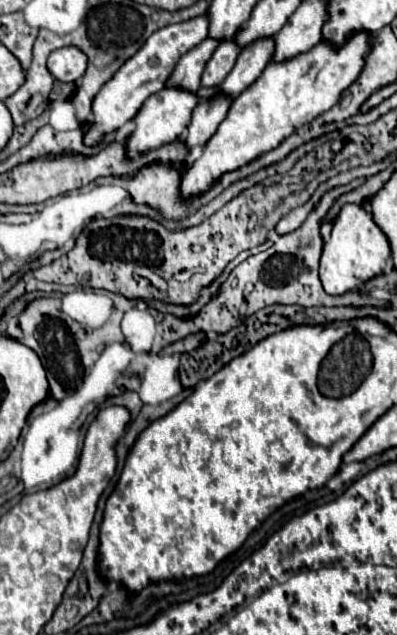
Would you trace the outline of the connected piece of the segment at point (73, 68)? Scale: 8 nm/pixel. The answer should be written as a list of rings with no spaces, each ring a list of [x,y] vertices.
[[[60,47],[48,57],[48,71],[60,81],[76,81],[84,75],[88,65],[86,53],[78,47]]]

